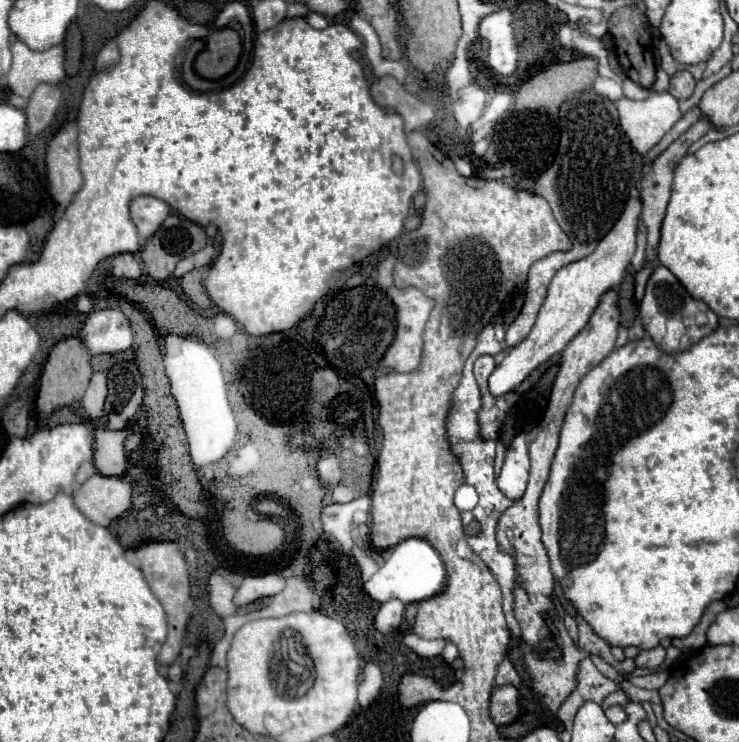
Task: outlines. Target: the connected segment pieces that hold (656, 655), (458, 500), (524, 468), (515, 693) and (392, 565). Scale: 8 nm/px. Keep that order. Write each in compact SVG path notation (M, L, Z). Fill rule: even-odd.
M657 646L653 650L641 650L635 658L635 666L637 668L659 668L661 662L665 660L665 648Z
M463 484L463 486L455 492L455 506L457 506L459 512L473 510L473 508L477 506L477 492L475 492L475 488Z
M519 434L513 438L511 448L507 450L505 464L501 476L497 480L499 490L513 502L517 502L527 488L529 480L529 452L527 452L527 438Z
M503 686L503 688L493 688L491 696L491 718L495 720L497 726L511 724L517 720L521 714L519 708L519 690L515 686Z
M407 538L391 548L385 564L377 570L377 574L371 580L363 584L363 590L377 602L399 598L403 604L411 604L439 594L443 586L445 586L445 566L441 562L439 552L423 538Z

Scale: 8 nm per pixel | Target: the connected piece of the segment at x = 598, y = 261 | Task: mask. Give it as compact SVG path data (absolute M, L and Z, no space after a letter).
M629 198L621 218L611 228L611 232L597 244L595 252L577 262L563 266L555 274L555 278L549 284L547 298L539 310L533 330L521 344L513 346L509 350L505 360L489 376L489 390L493 396L503 396L503 394L515 390L539 364L549 360L553 354L559 354L585 328L585 324L587 324L589 316L593 314L595 306L599 304L601 296L609 288L615 288L621 284L625 268L635 252L635 232L637 232L639 214L641 214L641 200Z

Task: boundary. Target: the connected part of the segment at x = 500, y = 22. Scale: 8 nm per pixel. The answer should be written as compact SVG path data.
M495 12L481 22L481 36L489 40L489 64L495 72L509 76L517 68L517 42L511 28L511 12Z

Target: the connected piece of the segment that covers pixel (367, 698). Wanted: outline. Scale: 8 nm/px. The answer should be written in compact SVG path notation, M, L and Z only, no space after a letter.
M373 662L365 664L363 680L359 684L359 706L369 708L369 704L373 704L375 698L379 696L381 686L383 686L383 674L381 674L379 666Z

